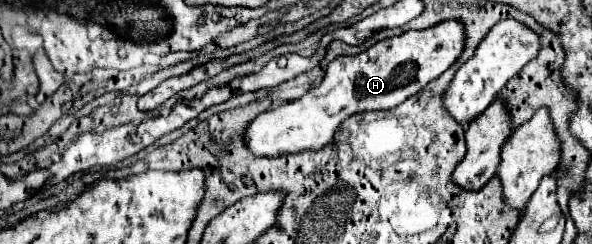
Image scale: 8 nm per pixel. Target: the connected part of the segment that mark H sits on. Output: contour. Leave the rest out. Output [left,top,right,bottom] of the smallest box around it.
[246,19,466,157]

